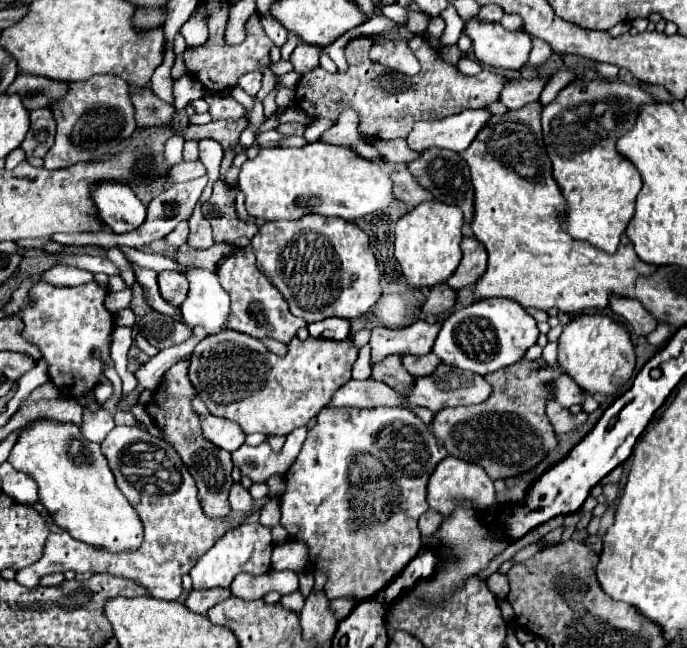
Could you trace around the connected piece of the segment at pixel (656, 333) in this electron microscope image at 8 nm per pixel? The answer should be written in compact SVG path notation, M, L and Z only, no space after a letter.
M659 322L657 328L647 336L647 342L649 342L649 344L655 344L655 346L663 346L663 344L669 340L669 336L671 336L669 326L663 324L663 322Z

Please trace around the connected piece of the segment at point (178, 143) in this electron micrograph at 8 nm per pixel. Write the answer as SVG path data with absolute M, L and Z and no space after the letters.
M171 136L165 142L165 162L167 162L167 166L174 166L183 161L183 146L184 138L181 138L181 136Z

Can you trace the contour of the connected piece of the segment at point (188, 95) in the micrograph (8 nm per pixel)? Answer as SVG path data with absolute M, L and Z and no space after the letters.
M185 75L174 82L174 107L177 111L185 108L189 102L202 98L206 90L203 84L191 75Z

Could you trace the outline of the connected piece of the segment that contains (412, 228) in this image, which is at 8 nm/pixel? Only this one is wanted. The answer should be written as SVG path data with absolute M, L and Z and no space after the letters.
M421 202L411 212L403 214L395 224L395 258L407 278L415 288L441 284L453 274L461 262L459 242L463 238L465 218L461 208L441 204L441 202Z

